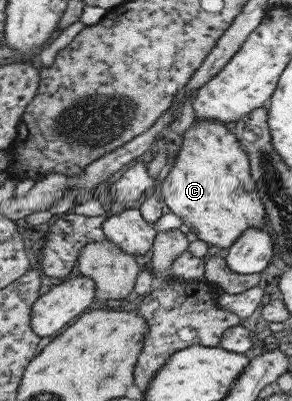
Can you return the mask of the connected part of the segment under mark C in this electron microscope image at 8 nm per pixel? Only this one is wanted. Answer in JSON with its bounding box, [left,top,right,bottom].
[156,120,265,249]

